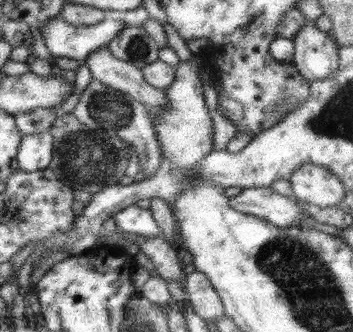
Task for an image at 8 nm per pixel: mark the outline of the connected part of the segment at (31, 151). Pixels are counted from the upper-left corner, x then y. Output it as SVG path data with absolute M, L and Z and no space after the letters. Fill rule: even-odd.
M49 131L23 135L16 156L17 169L33 172L48 168L53 151L53 137Z

